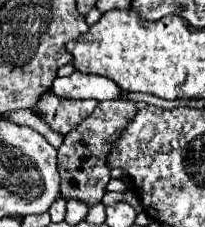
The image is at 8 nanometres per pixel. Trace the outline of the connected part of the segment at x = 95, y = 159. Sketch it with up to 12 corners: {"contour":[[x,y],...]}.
{"contour":[[130,100],[98,102],[58,148],[60,194],[100,204],[106,154],[134,118]]}

